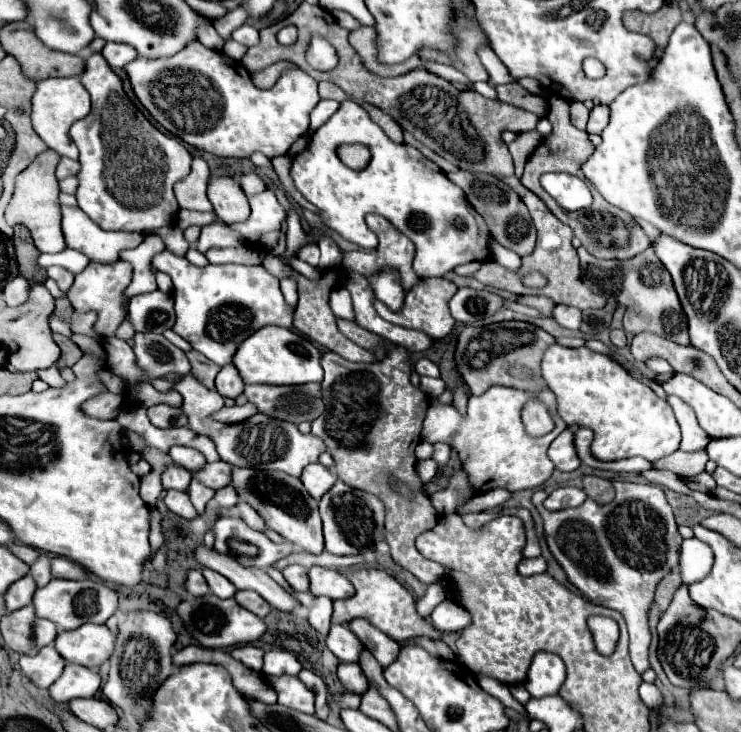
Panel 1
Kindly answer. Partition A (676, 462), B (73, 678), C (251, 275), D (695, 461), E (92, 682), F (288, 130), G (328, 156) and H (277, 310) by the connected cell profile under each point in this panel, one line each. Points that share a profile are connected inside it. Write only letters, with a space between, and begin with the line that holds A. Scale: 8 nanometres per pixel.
A D
B E
C H
F
G

